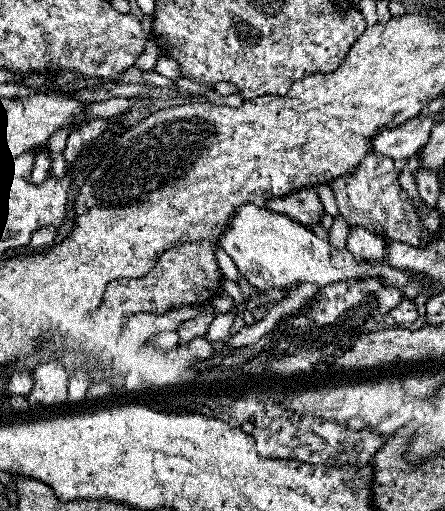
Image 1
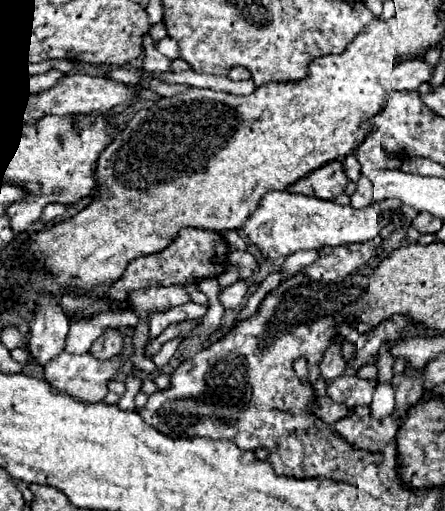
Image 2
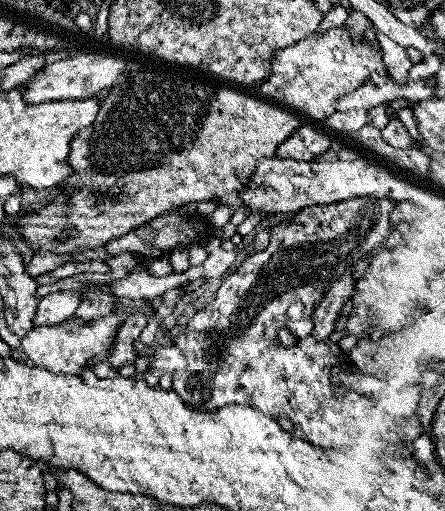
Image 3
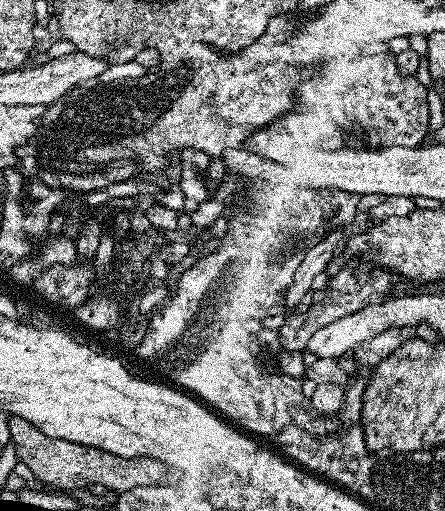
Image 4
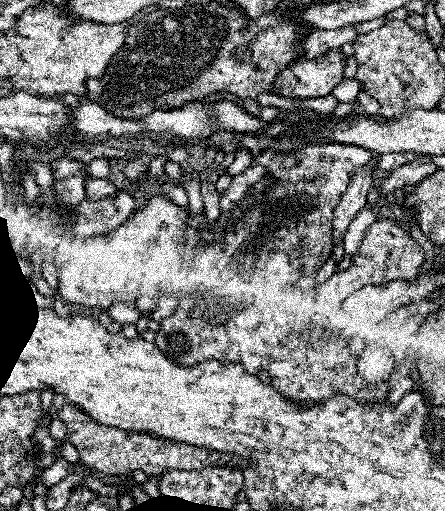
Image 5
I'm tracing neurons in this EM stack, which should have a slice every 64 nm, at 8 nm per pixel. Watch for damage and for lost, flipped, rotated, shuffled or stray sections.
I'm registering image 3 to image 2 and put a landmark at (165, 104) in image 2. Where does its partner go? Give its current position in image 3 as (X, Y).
(134, 75)

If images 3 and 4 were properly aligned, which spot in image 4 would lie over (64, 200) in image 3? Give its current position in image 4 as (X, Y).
(10, 193)

